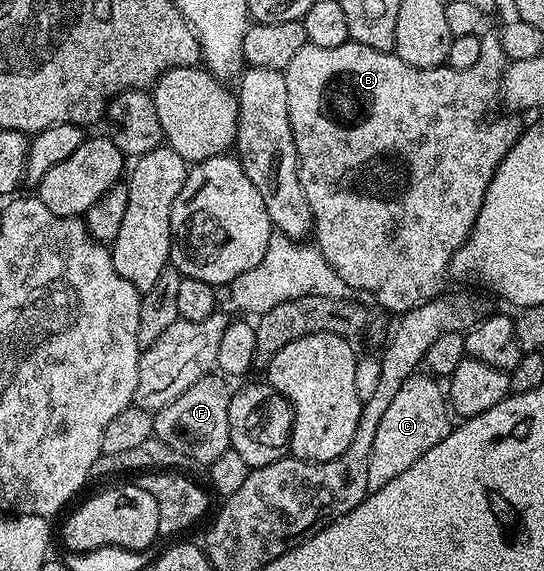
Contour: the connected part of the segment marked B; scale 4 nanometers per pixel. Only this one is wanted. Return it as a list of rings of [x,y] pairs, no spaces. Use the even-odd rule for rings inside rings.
[[[486,34],[481,40],[483,45],[483,53],[479,53],[479,61],[475,61],[475,65],[471,65],[471,69],[451,69],[448,65],[444,67],[436,67],[435,69],[419,69],[418,67],[412,67],[402,61],[395,53],[387,51],[380,51],[379,49],[373,49],[362,43],[348,42],[343,45],[335,45],[334,47],[324,47],[323,45],[315,45],[306,41],[303,45],[303,49],[299,49],[299,53],[295,53],[295,57],[291,57],[291,61],[285,66],[285,80],[287,81],[287,109],[289,110],[289,120],[291,121],[291,129],[293,130],[293,136],[295,137],[295,149],[297,150],[297,161],[301,169],[301,184],[303,185],[303,193],[307,197],[307,201],[311,205],[311,213],[313,214],[313,231],[317,239],[315,238],[315,246],[323,253],[325,260],[330,263],[335,269],[335,273],[339,273],[339,277],[343,277],[343,281],[354,292],[369,291],[373,295],[374,300],[378,304],[382,303],[389,311],[397,311],[396,313],[404,313],[410,311],[411,308],[417,307],[420,303],[425,303],[429,299],[435,299],[438,295],[442,294],[443,288],[441,287],[445,283],[445,275],[447,279],[447,272],[450,270],[453,262],[453,254],[459,250],[462,243],[469,238],[473,233],[473,226],[477,220],[477,214],[479,209],[483,205],[483,197],[487,193],[489,188],[489,182],[491,177],[496,173],[497,166],[503,161],[503,157],[512,147],[515,145],[515,141],[521,135],[523,130],[523,123],[520,123],[518,116],[513,113],[505,113],[509,115],[501,115],[498,119],[485,119],[489,115],[489,110],[493,107],[493,102],[498,102],[501,93],[501,76],[505,74],[505,68],[507,66],[507,56],[505,50],[501,48],[501,40],[496,34]],[[385,123],[417,123],[417,139],[393,139],[393,141],[385,141]]]

